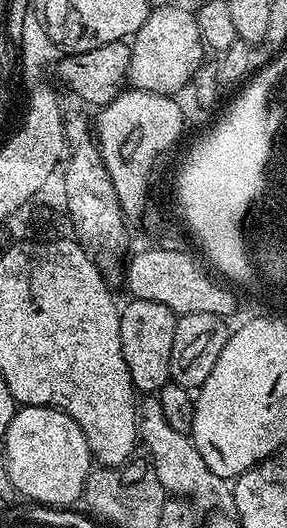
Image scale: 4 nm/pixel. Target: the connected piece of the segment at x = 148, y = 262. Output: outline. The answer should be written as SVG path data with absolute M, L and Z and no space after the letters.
M150 245L147 251L138 251L133 255L134 252L129 256L124 267L124 287L131 291L129 294L133 298L168 305L168 309L172 309L175 316L188 313L212 313L230 317L233 313L235 292L225 282L215 278L205 267L206 272L194 260L193 254L172 253L171 250L163 250L156 245Z

